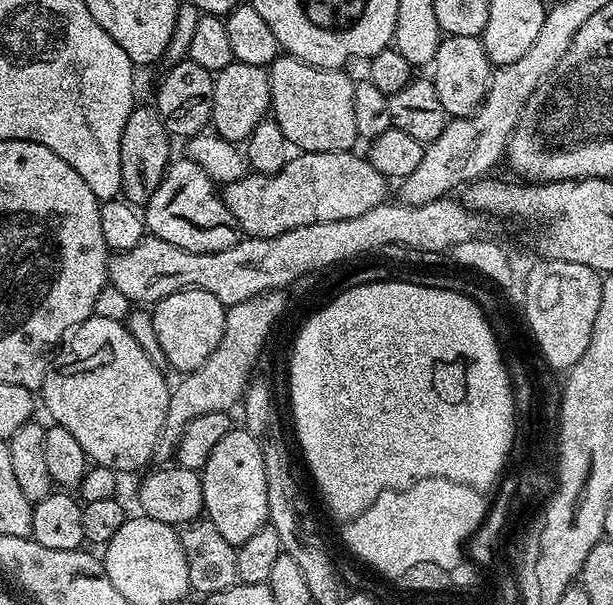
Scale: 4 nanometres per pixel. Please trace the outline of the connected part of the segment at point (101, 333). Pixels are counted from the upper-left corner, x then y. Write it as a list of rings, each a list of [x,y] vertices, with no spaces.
[[[92,315],[78,328],[73,329],[67,344],[73,348],[81,348],[81,357],[70,364],[61,364],[58,368],[57,365],[50,367],[39,389],[40,403],[41,400],[45,403],[45,408],[53,419],[50,421],[56,427],[71,430],[71,435],[77,439],[79,446],[83,446],[85,455],[96,467],[111,468],[118,474],[140,473],[146,467],[144,464],[149,459],[154,459],[159,434],[167,418],[171,384],[170,381],[165,381],[166,373],[157,368],[155,362],[151,362],[143,346],[139,346],[139,342],[131,338],[122,321]]]

